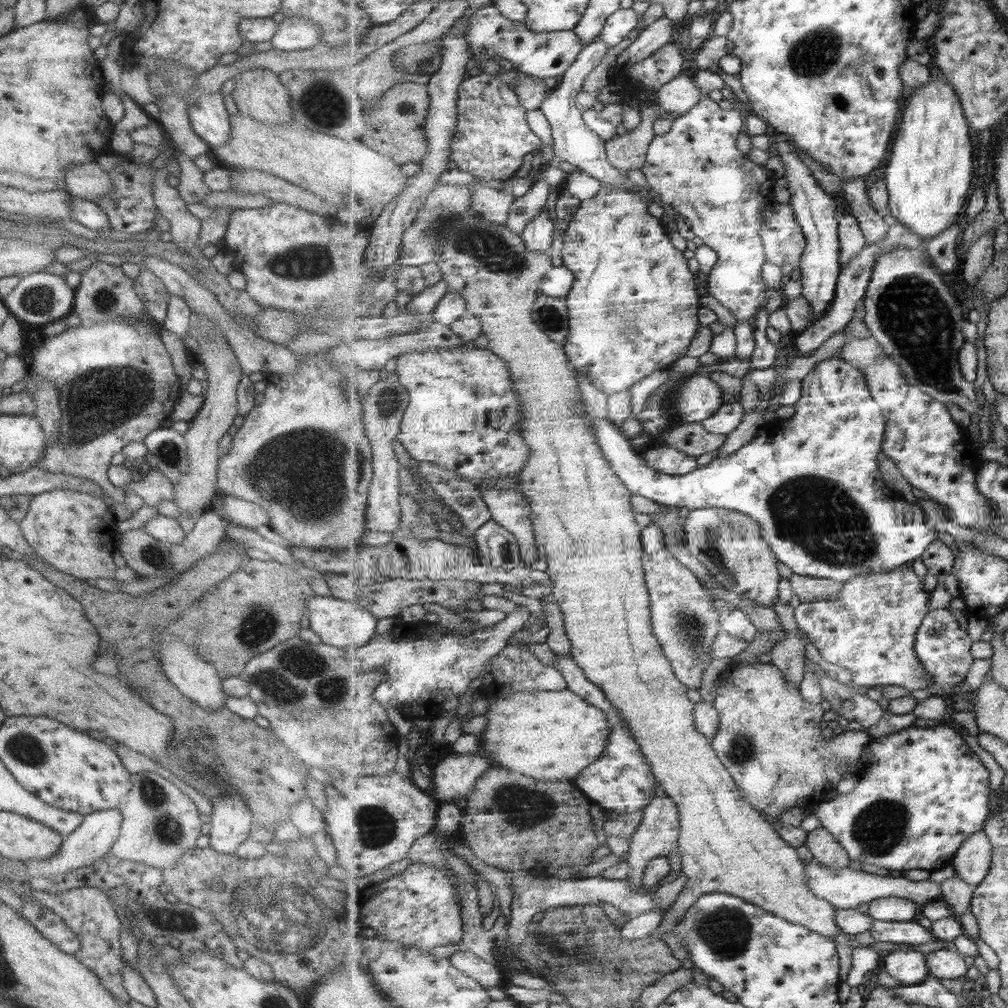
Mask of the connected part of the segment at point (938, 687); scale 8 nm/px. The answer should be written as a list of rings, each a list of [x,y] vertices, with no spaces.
[[[937,608],[927,614],[917,635],[915,652],[923,666],[927,668],[929,675],[934,678],[935,687],[931,687],[931,696],[941,695],[951,687],[957,687],[967,678],[967,672],[971,670],[975,659],[971,656],[971,636],[967,630],[961,630],[961,624],[957,618],[946,608]]]

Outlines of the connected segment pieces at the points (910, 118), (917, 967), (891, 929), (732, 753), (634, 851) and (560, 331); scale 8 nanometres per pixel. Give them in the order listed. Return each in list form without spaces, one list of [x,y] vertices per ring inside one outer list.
[[[945,75],[933,76],[927,85],[917,87],[908,96],[907,107],[903,109],[903,121],[893,143],[891,161],[887,164],[884,177],[890,194],[892,216],[916,236],[921,236],[922,242],[941,235],[941,232],[963,218],[976,169],[971,127],[961,97]]]
[[[905,946],[889,952],[884,958],[885,970],[901,985],[923,984],[929,978],[929,966],[926,954]]]
[[[873,918],[873,928],[869,930],[869,933],[875,941],[892,942],[893,944],[929,944],[937,940],[932,931],[929,932],[921,923],[912,921],[895,922]]]
[[[760,661],[755,664],[740,663],[735,668],[727,669],[723,675],[724,679],[716,690],[714,702],[720,715],[720,729],[712,739],[712,748],[735,778],[745,800],[773,823],[799,804],[823,802],[825,795],[841,782],[845,774],[853,774],[851,767],[860,762],[861,756],[870,747],[876,732],[864,729],[845,729],[841,734],[825,741],[822,738],[825,729],[823,708],[819,704],[806,702],[800,688],[793,689],[775,664]]]
[[[657,785],[655,797],[653,797],[651,804],[645,808],[642,824],[635,831],[635,834],[633,834],[633,839],[629,844],[627,861],[631,867],[631,871],[628,873],[626,880],[631,882],[633,888],[643,888],[643,876],[645,876],[645,868],[647,868],[649,861],[658,856],[666,857],[671,850],[679,848],[680,832],[679,806],[669,797],[667,791],[661,785]]]
[[[541,292],[532,314],[539,328],[542,328],[554,342],[566,341],[571,331],[566,298],[551,298]]]

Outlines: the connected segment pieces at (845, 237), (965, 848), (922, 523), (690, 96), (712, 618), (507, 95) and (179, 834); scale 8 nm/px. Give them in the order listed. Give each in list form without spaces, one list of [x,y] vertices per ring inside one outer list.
[[[852,214],[842,215],[840,219],[840,249],[841,265],[844,266],[854,260],[868,243],[858,219]]]
[[[984,831],[977,832],[961,844],[951,864],[965,882],[978,887],[991,870],[993,850],[989,836]]]
[[[839,357],[829,358],[829,360],[819,362],[819,364],[802,379],[801,400],[795,405],[795,413],[792,417],[780,421],[774,420],[767,422],[759,431],[758,437],[755,438],[755,440],[733,453],[733,455],[723,458],[717,456],[710,463],[697,467],[693,472],[681,476],[671,476],[670,474],[662,473],[657,469],[651,468],[651,465],[646,463],[645,456],[643,456],[642,453],[637,453],[633,446],[631,446],[631,439],[628,438],[627,434],[623,431],[623,428],[619,428],[619,426],[617,426],[615,422],[611,422],[609,418],[593,418],[593,416],[589,416],[585,398],[581,398],[579,409],[581,409],[581,415],[583,415],[583,417],[587,417],[587,419],[593,421],[595,437],[597,437],[597,443],[599,443],[601,451],[605,453],[605,457],[607,457],[607,460],[611,463],[611,467],[613,467],[615,472],[617,472],[617,475],[621,477],[621,481],[627,486],[627,489],[631,491],[632,496],[643,496],[653,500],[653,502],[656,502],[657,504],[665,505],[667,507],[673,506],[678,508],[683,506],[690,509],[690,511],[701,510],[703,508],[726,508],[727,510],[743,512],[743,514],[751,516],[753,520],[759,521],[761,528],[763,528],[764,540],[771,544],[771,548],[773,548],[773,552],[777,554],[779,560],[787,564],[787,566],[790,566],[795,574],[846,583],[851,579],[855,579],[855,577],[894,571],[895,568],[907,564],[909,560],[914,561],[917,560],[917,558],[921,559],[929,546],[933,544],[933,540],[937,540],[937,531],[926,523],[926,516],[922,508],[917,505],[916,502],[908,502],[903,499],[899,493],[896,491],[894,492],[885,485],[885,480],[883,480],[883,474],[879,472],[879,464],[877,461],[877,456],[879,456],[883,450],[887,430],[885,412],[880,406],[880,403],[876,401],[873,394],[871,394],[867,376],[863,374],[863,371],[853,367],[851,363],[847,363],[845,360],[840,360]]]
[[[681,74],[661,87],[656,107],[669,114],[687,114],[693,106],[697,106],[703,99],[701,90],[697,88],[694,78]]]
[[[661,549],[643,557],[646,580],[651,596],[654,632],[671,661],[675,675],[688,689],[699,690],[703,671],[709,664],[709,651],[723,630],[716,600],[709,599],[698,576],[683,565],[673,553]]]
[[[482,72],[469,77],[459,87],[459,119],[451,143],[451,161],[483,180],[509,180],[523,166],[527,154],[543,144],[527,122],[528,110],[523,108],[515,88],[500,76]]]
[[[155,772],[131,775],[131,788],[118,810],[122,822],[109,853],[119,860],[143,863],[159,870],[173,867],[183,852],[195,847],[201,832],[197,806],[179,788]]]

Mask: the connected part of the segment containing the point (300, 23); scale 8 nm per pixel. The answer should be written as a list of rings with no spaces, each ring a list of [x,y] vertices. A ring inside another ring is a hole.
[[[285,17],[269,40],[275,50],[297,51],[319,45],[319,27],[303,18]]]

